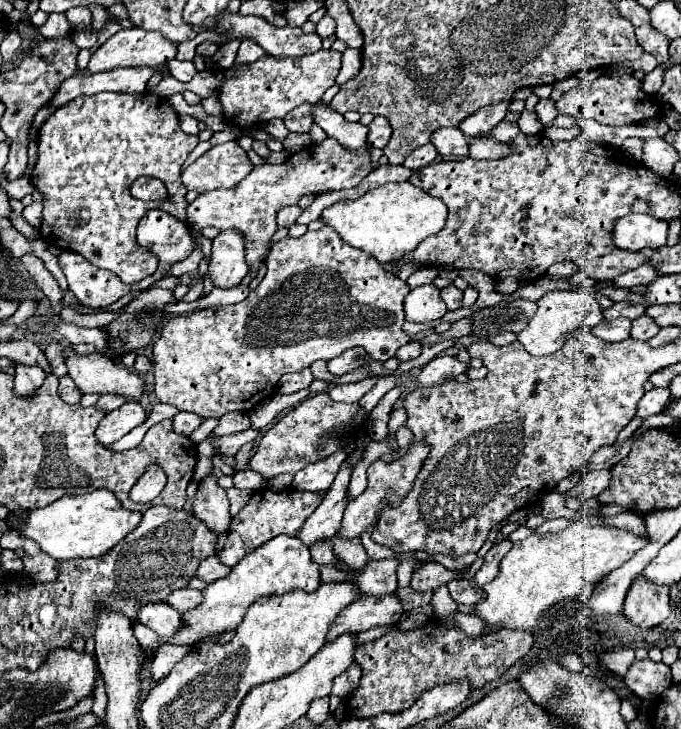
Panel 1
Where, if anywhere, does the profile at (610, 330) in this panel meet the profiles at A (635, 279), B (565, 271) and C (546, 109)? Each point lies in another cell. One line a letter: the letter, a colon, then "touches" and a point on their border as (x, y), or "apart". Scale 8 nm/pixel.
A: apart
B: apart
C: apart

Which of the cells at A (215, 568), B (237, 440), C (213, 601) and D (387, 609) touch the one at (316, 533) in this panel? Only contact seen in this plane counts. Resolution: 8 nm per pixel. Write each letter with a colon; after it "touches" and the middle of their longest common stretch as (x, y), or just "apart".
A: apart
B: apart
C: touches (301, 542)
D: apart

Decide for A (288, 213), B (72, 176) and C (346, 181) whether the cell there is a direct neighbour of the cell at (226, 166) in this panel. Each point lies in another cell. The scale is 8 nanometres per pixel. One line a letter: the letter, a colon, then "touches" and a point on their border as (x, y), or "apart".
A: apart
B: touches (182, 181)
C: touches (230, 187)

